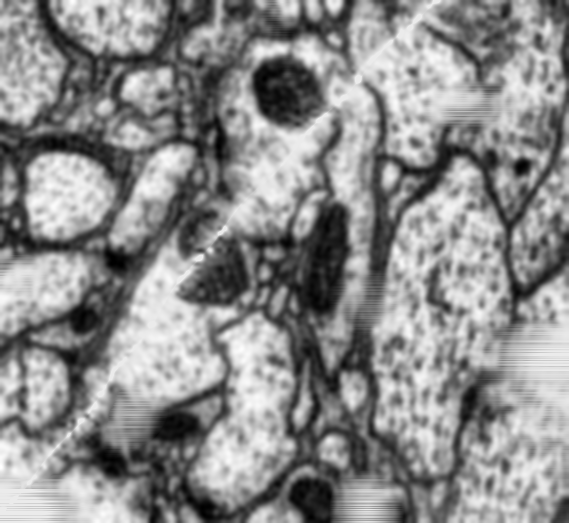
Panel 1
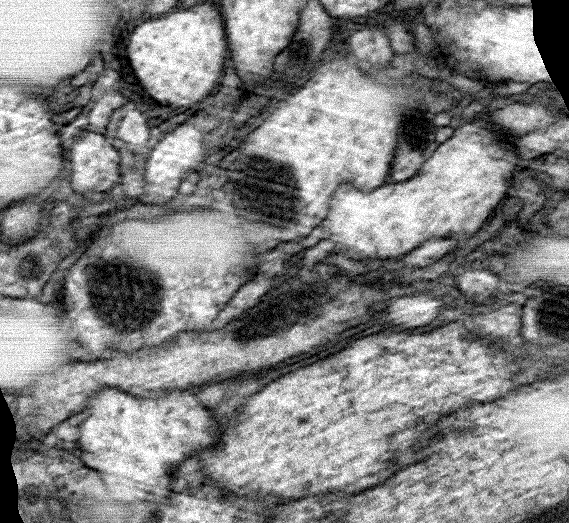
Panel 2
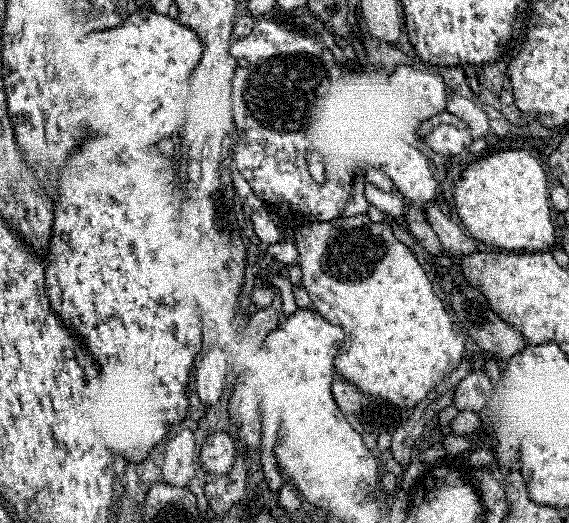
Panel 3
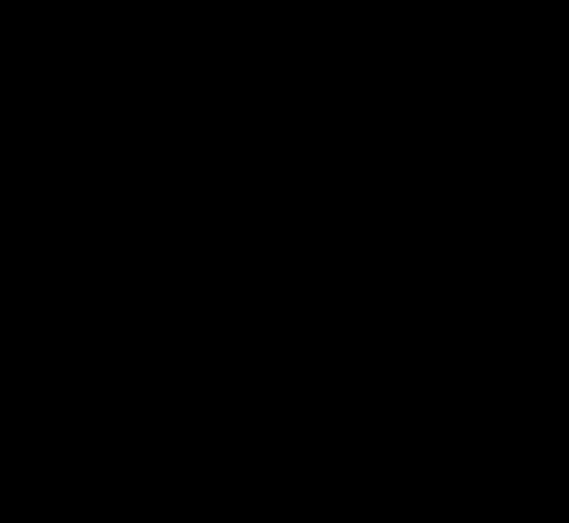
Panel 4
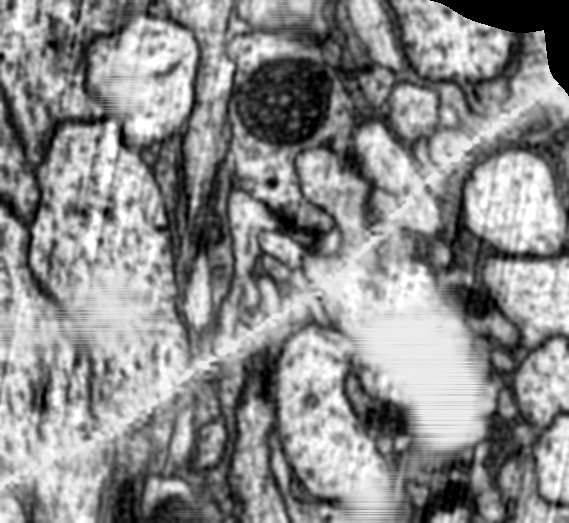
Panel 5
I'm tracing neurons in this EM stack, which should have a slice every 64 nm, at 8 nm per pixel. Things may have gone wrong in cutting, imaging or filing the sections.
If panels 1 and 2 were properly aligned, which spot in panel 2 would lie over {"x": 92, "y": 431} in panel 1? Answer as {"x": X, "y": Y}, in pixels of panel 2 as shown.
{"x": 402, "y": 46}

